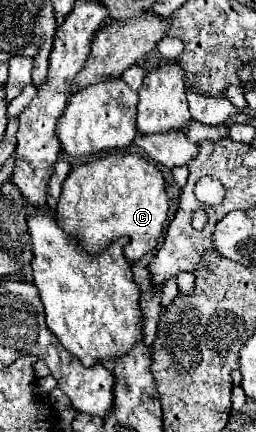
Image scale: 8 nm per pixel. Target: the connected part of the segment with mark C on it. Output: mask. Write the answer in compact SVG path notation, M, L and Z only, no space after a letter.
M110 153L106 157L98 157L90 163L72 165L70 175L62 187L62 195L58 199L58 223L64 227L64 231L78 235L82 239L82 245L88 253L102 251L118 237L130 237L130 243L124 247L124 255L128 261L138 261L142 255L150 253L158 245L158 237L162 235L164 223L168 219L168 207L170 199L166 195L164 187L164 173L148 159L144 159L138 153Z

